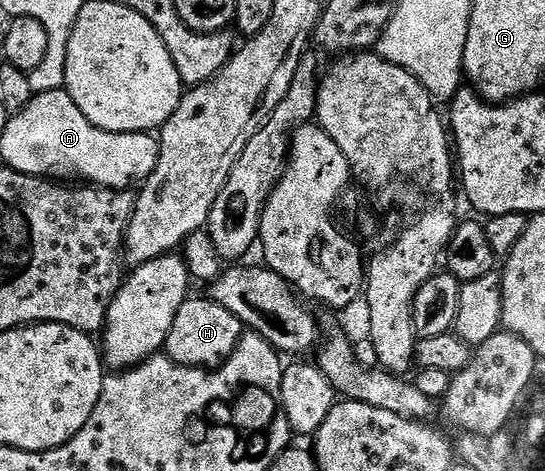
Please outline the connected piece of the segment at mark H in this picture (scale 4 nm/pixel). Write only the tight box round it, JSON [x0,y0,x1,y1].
[164,299,243,367]

